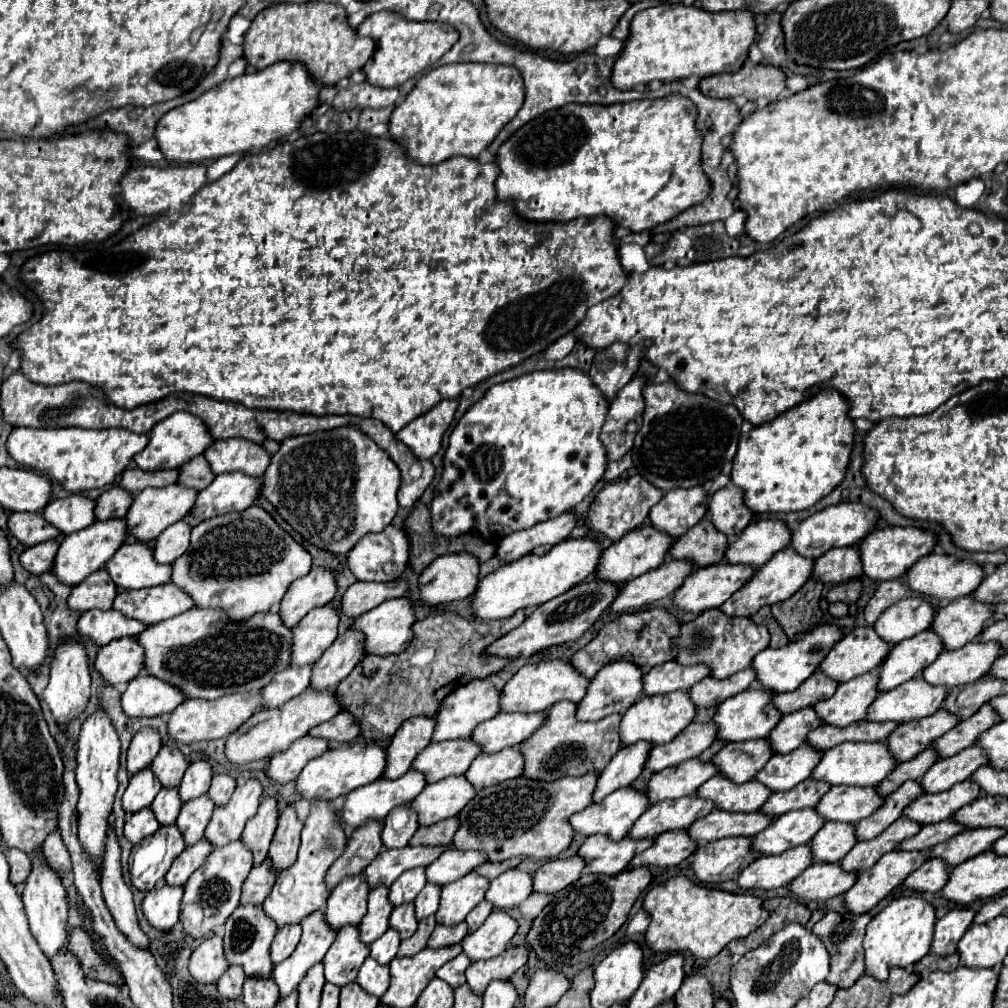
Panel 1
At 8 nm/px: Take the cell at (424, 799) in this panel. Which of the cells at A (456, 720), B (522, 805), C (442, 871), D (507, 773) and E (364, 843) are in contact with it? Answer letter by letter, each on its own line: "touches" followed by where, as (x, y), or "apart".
A: apart
B: touches (467, 803)
C: apart
D: touches (470, 782)
E: apart

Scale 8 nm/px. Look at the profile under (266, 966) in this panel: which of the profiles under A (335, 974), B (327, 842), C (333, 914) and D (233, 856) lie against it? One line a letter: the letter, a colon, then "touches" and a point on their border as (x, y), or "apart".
A: apart
B: touches (269, 916)
C: apart
D: touches (230, 915)

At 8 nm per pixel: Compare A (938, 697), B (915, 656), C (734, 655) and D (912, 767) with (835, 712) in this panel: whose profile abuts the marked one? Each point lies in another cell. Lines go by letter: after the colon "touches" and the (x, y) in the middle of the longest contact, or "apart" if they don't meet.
A: touches (870, 705)
B: touches (878, 681)
C: apart
D: apart

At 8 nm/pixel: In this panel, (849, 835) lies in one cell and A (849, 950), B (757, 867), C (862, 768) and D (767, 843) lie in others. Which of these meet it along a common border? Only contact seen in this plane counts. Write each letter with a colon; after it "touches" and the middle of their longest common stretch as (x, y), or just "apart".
A: apart
B: touches (811, 853)
C: apart
D: touches (817, 832)

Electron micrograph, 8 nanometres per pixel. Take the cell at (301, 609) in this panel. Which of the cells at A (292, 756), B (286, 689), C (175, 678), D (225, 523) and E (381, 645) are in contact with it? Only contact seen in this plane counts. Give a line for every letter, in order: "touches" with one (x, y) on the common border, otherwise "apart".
A: apart
B: apart
C: touches (282, 619)
D: touches (293, 581)
E: apart

